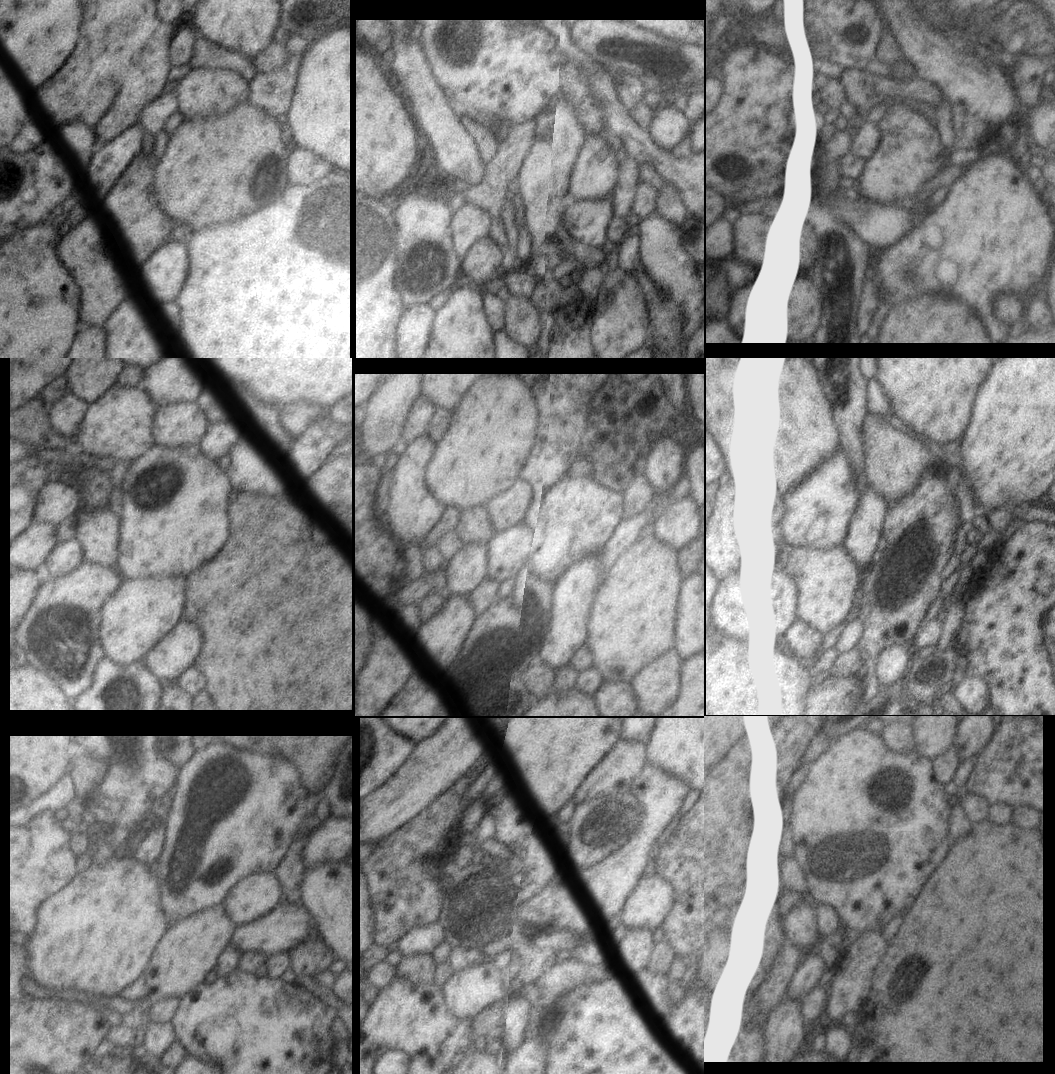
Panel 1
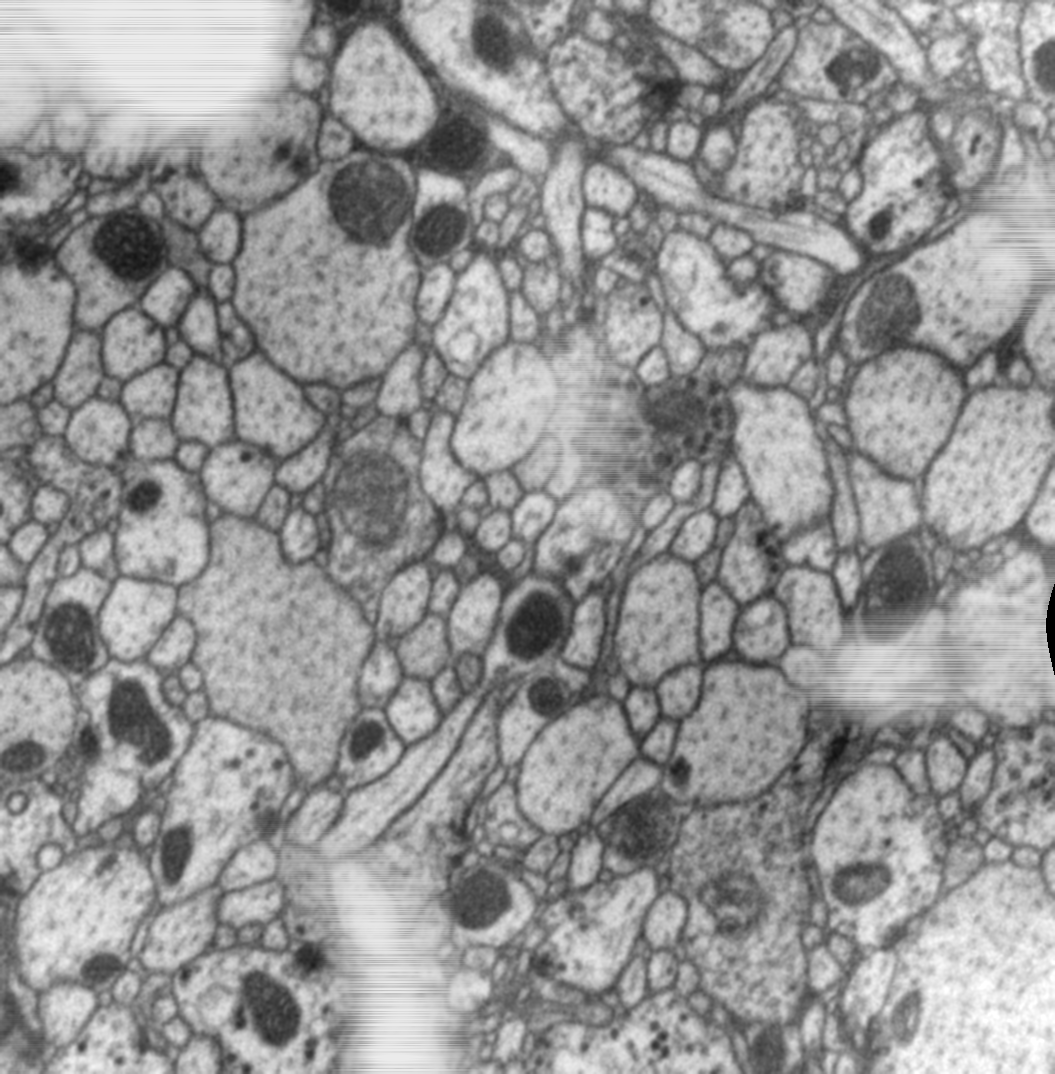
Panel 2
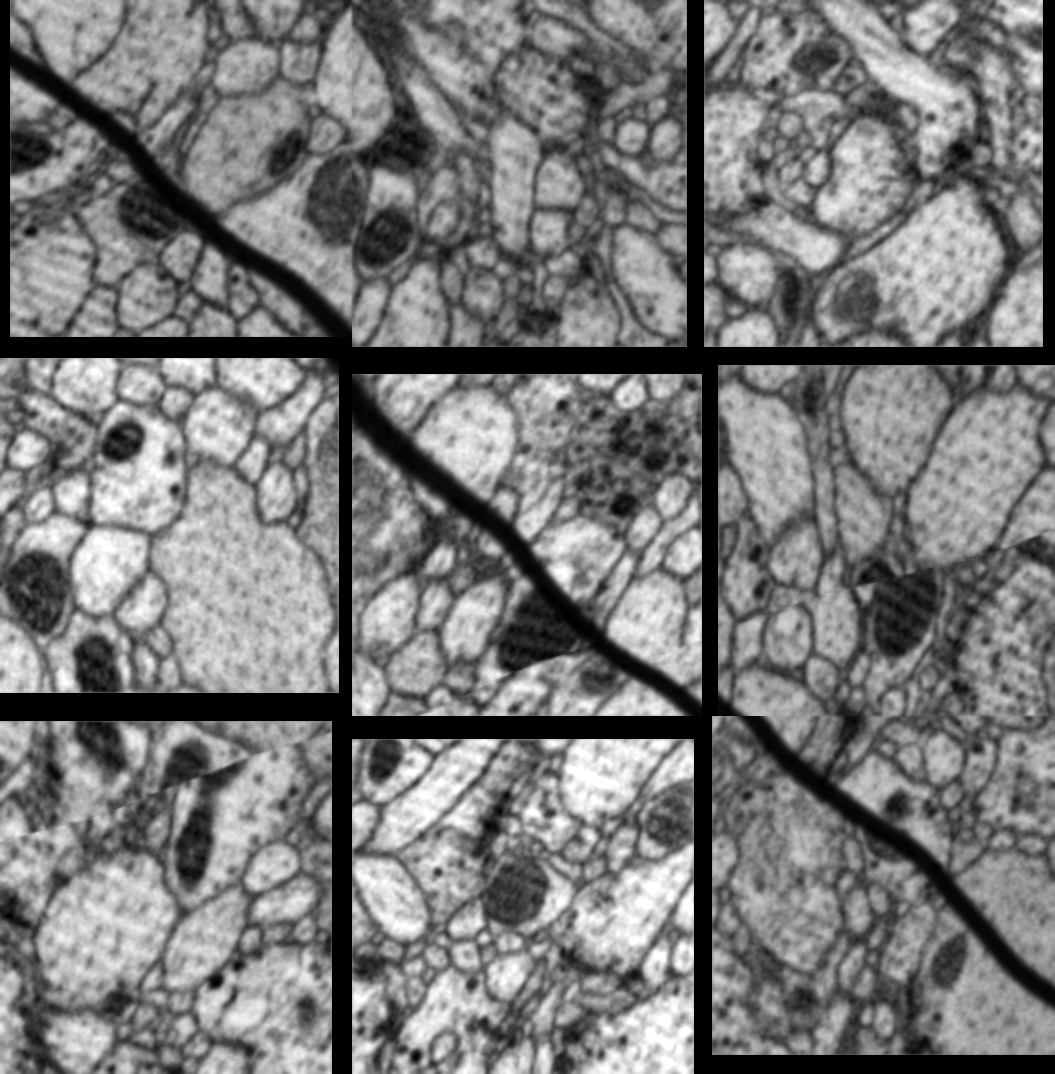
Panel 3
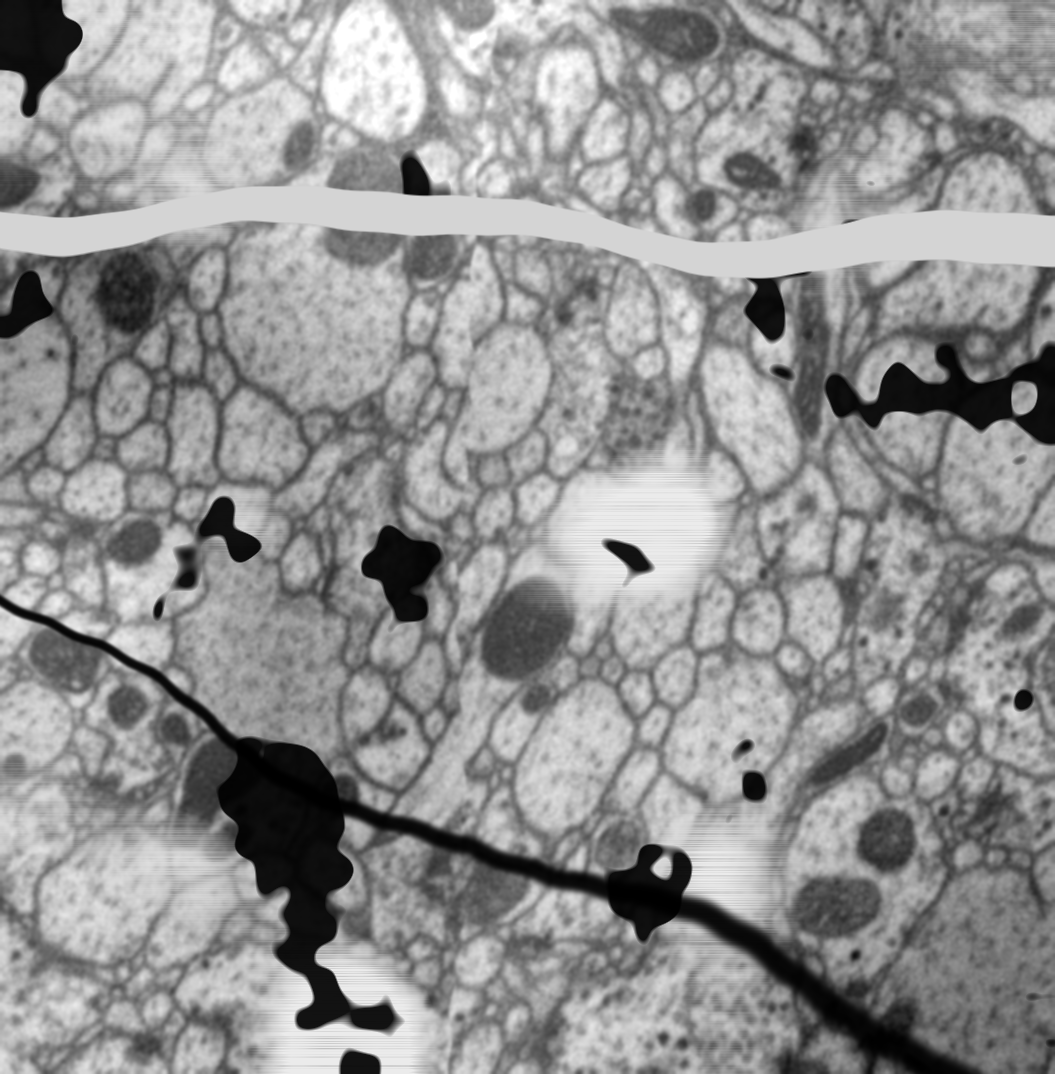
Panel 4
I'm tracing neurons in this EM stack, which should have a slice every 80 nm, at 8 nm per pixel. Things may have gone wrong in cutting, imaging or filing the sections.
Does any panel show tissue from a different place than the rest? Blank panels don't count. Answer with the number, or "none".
none

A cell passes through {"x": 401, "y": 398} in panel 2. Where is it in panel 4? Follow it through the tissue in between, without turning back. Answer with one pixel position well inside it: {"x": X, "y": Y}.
{"x": 401, "y": 396}

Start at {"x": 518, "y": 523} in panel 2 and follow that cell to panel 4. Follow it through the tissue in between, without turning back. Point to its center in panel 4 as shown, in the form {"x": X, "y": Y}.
{"x": 535, "y": 497}

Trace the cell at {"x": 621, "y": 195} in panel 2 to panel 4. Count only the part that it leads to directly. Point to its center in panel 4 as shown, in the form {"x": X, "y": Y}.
{"x": 604, "y": 137}

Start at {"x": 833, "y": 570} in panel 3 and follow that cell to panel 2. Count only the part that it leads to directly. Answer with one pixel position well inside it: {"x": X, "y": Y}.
{"x": 847, "y": 570}

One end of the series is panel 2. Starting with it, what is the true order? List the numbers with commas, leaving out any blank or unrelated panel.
2, 3, 1, 4

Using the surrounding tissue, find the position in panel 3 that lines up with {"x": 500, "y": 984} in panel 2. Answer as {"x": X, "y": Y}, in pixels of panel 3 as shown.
{"x": 535, "y": 974}

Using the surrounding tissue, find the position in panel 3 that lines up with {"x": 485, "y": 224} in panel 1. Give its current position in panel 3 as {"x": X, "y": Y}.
{"x": 449, "y": 184}

